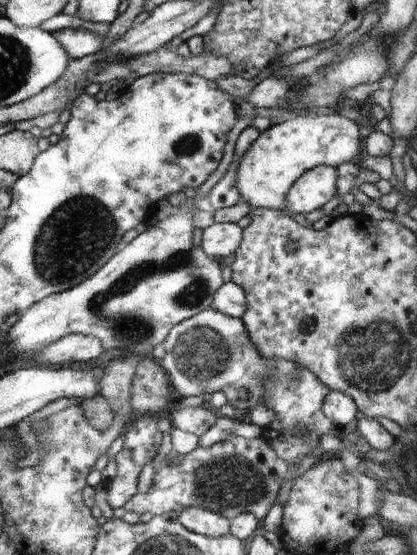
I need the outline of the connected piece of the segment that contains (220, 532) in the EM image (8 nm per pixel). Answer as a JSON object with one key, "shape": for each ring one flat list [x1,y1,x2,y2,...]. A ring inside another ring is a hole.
{"shape":[[185,507,179,512,179,522,190,531,206,537,222,537,230,534,230,523,220,512,201,507]]}

